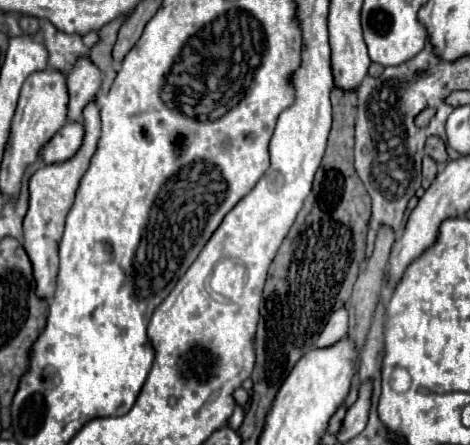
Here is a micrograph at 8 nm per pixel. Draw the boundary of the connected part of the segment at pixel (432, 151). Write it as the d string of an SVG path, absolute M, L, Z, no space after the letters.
M430 136L430 138L426 140L424 152L426 152L430 158L434 158L438 164L444 164L444 162L446 162L446 146L444 146L444 142L442 142L438 136Z

